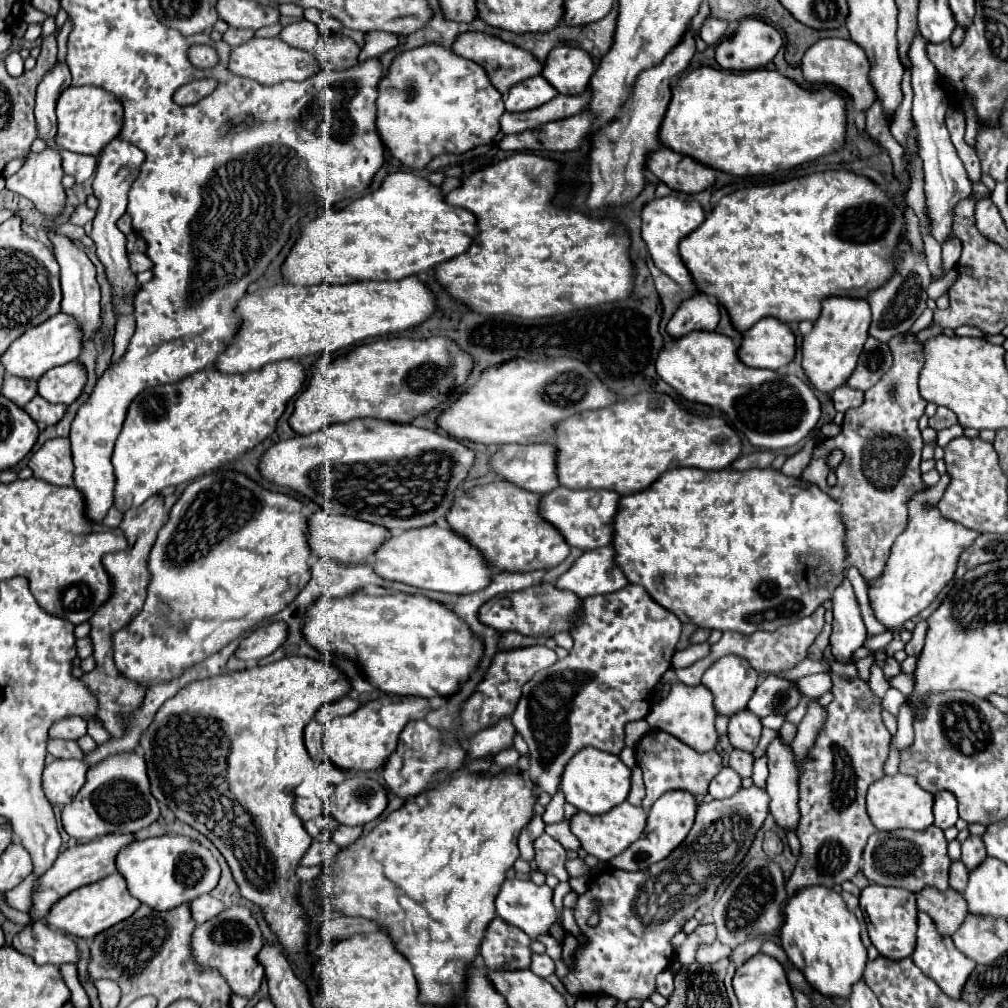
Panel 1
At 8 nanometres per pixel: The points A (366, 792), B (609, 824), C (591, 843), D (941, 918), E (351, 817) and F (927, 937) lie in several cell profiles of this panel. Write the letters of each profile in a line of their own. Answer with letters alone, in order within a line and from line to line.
A E
B C
D
F

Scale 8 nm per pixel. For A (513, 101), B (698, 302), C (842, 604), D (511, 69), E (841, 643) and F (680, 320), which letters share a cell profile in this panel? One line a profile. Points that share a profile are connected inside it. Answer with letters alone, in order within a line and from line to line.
A
B F
C E
D

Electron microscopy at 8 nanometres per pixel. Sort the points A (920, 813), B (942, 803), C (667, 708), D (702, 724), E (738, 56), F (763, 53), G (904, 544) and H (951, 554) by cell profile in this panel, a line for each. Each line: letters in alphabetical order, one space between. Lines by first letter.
A
B
C D
E F
G H

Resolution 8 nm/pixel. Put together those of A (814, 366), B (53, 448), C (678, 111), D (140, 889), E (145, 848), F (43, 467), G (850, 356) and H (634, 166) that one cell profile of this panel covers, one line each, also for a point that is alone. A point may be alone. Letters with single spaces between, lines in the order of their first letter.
A G
B F
C
D E
H

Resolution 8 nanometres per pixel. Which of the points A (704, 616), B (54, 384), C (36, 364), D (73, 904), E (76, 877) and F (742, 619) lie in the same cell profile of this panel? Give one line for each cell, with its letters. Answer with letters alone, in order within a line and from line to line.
A F
B
C
D
E

